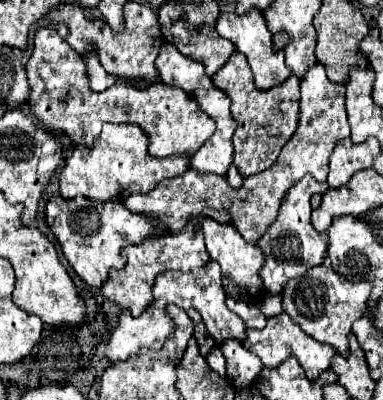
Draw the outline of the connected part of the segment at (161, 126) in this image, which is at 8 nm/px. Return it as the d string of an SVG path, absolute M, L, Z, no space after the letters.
M39 28L35 32L35 50L27 62L27 80L31 88L31 114L45 128L63 130L75 144L93 144L105 122L131 122L149 134L151 156L167 158L173 154L197 152L215 132L215 120L201 112L187 92L175 86L155 84L137 90L131 88L131 84L117 82L99 94L91 92L81 54L77 54L53 28Z

